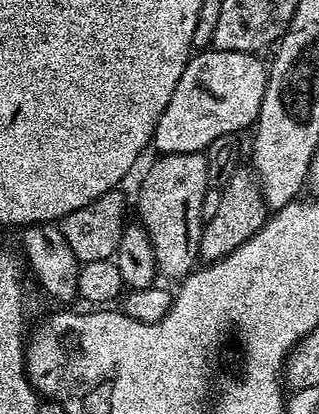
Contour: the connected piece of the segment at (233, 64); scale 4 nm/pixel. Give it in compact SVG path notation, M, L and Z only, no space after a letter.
M207 48L188 59L170 102L158 120L153 147L161 155L204 152L214 139L253 127L268 81L267 65L255 53Z

